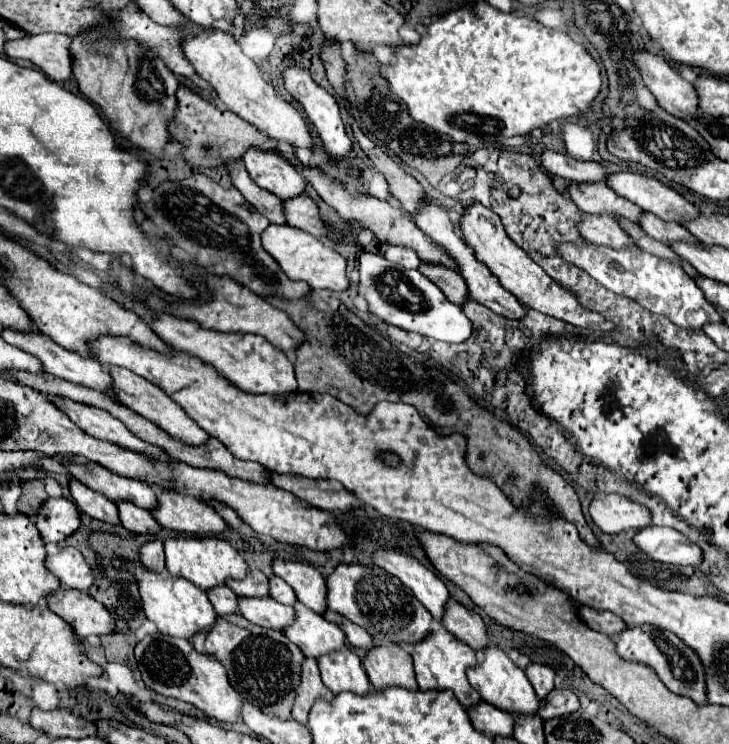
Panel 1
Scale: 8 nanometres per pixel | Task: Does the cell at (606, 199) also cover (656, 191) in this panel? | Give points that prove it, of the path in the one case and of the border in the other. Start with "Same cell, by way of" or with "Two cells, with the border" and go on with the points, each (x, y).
Two cells, with the border (606, 183), (617, 195), (626, 197), (635, 205), (639, 205), (644, 212)

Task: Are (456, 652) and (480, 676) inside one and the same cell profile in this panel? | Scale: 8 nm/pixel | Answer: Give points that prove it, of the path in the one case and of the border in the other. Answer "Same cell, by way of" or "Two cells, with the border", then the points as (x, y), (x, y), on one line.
Two cells, with the border (479, 653), (480, 663), (475, 668), (467, 669), (467, 679), (471, 687), (479, 693), (482, 700)

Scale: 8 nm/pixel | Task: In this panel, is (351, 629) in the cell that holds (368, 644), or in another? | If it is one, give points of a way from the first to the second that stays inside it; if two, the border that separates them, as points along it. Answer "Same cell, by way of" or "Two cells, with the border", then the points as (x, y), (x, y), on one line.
Same cell, by way of (359, 639)

